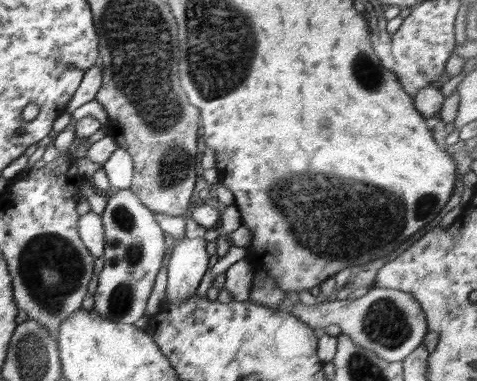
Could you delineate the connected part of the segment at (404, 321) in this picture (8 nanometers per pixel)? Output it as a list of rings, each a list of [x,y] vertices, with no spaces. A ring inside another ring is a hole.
[[[372,287],[358,300],[335,298],[335,301],[315,306],[295,302],[290,313],[293,317],[307,323],[313,329],[337,324],[355,345],[371,350],[379,358],[389,362],[402,361],[420,346],[428,330],[425,312],[413,295],[393,288]]]

